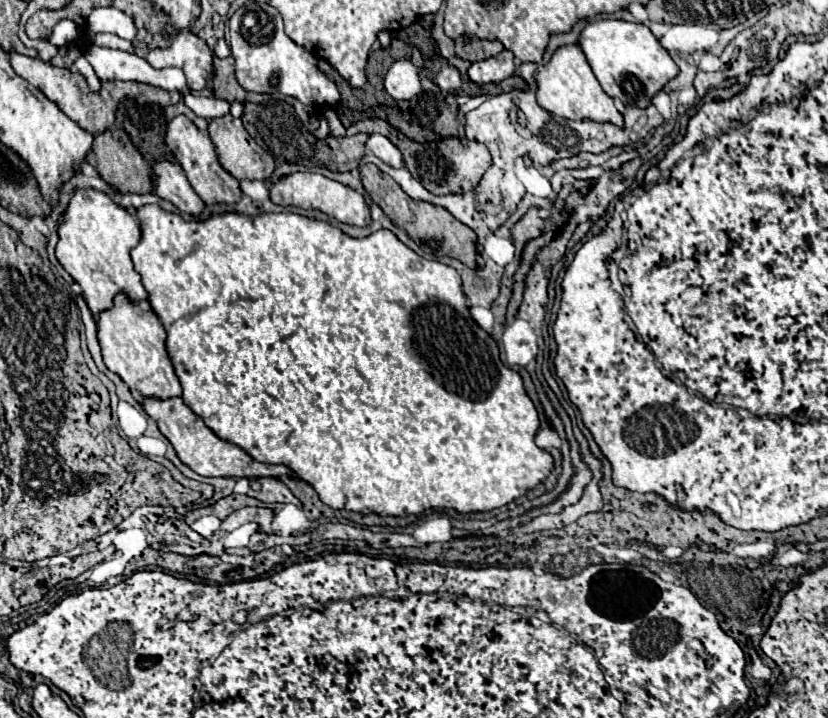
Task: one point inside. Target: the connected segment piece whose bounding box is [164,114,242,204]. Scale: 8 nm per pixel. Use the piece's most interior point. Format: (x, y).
(193, 151)

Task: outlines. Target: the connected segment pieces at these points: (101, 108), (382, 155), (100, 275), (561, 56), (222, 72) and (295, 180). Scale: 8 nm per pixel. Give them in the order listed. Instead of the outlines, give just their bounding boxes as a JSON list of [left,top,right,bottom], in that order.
[[8,50,170,134],[366,134,404,168],[56,188,148,316],[534,44,622,126],[214,58,258,102],[270,172,372,226]]

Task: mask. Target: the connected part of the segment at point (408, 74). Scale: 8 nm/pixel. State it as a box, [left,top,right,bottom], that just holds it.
[384,60,422,100]

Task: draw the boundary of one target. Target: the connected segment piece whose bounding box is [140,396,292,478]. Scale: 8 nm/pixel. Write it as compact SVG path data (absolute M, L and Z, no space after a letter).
M142 398L142 408L144 412L156 420L160 432L170 440L170 444L174 446L178 458L192 468L194 472L202 474L202 476L232 476L232 478L258 478L258 476L290 476L290 468L282 466L282 464L266 464L266 462L256 462L252 460L240 446L220 440L206 424L200 416L196 416L184 402L182 398Z

